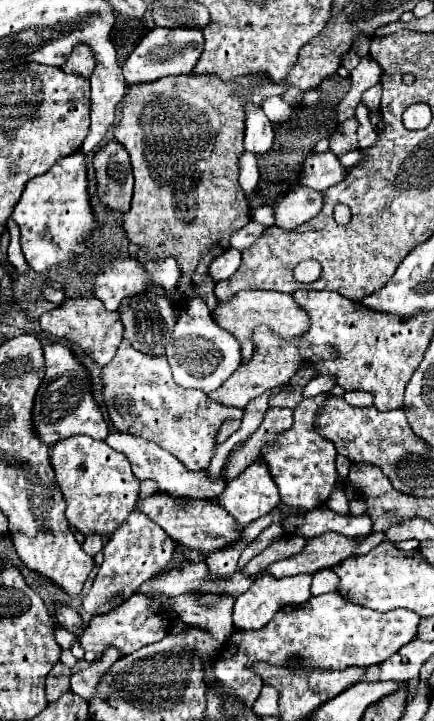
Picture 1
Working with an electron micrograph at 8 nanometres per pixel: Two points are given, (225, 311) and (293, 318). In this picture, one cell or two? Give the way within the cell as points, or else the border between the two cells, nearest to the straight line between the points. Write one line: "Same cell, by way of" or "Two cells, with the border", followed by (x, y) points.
Same cell, by way of (270, 316)

